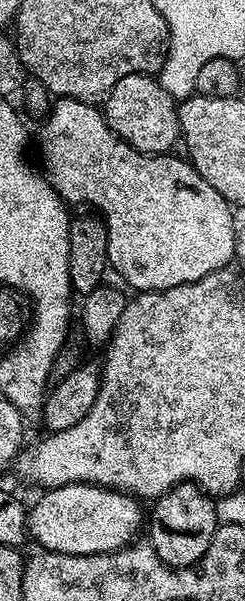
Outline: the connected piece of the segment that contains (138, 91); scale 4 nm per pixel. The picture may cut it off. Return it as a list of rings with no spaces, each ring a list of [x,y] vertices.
[[[150,75],[121,77],[121,81],[117,81],[117,85],[113,85],[113,89],[107,95],[101,110],[107,116],[108,127],[120,139],[124,139],[130,147],[143,152],[144,155],[162,155],[170,152],[172,150],[171,146],[175,143],[175,139],[177,143],[177,140],[180,138],[179,109],[176,100],[172,99],[171,94],[161,86],[158,78]]]

